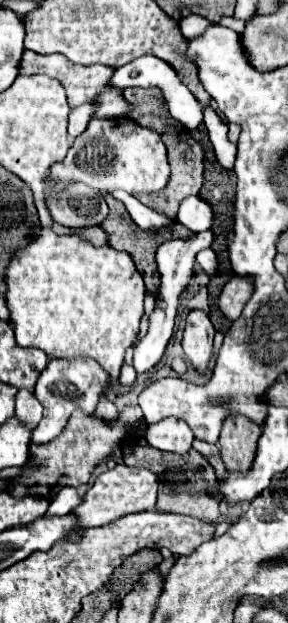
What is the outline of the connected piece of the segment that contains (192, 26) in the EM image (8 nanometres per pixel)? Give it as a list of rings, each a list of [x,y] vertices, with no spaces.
[[[187,16],[187,18],[183,18],[179,24],[181,24],[181,30],[183,30],[183,36],[185,36],[185,38],[203,36],[205,28],[215,26],[215,22],[205,20],[205,18],[201,18],[201,16]]]

